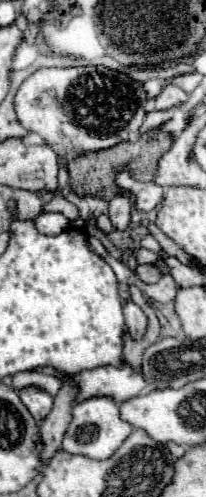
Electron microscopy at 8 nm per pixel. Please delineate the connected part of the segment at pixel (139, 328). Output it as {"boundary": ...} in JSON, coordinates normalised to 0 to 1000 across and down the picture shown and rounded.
{"boundary":[[[621,606],[602,614],[602,646],[612,646],[612,658],[621,658],[621,666],[631,666],[631,674],[650,682],[680,682],[699,674],[699,666],[709,666],[709,634],[660,610]]]}

